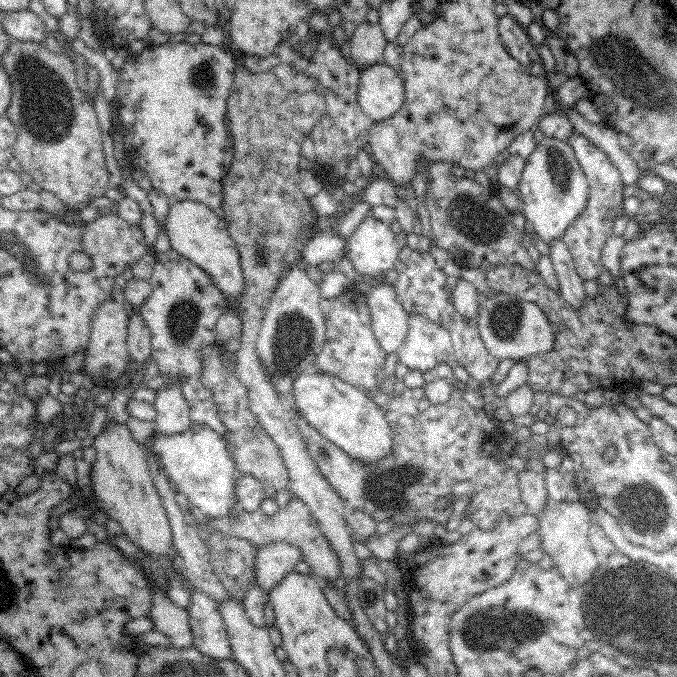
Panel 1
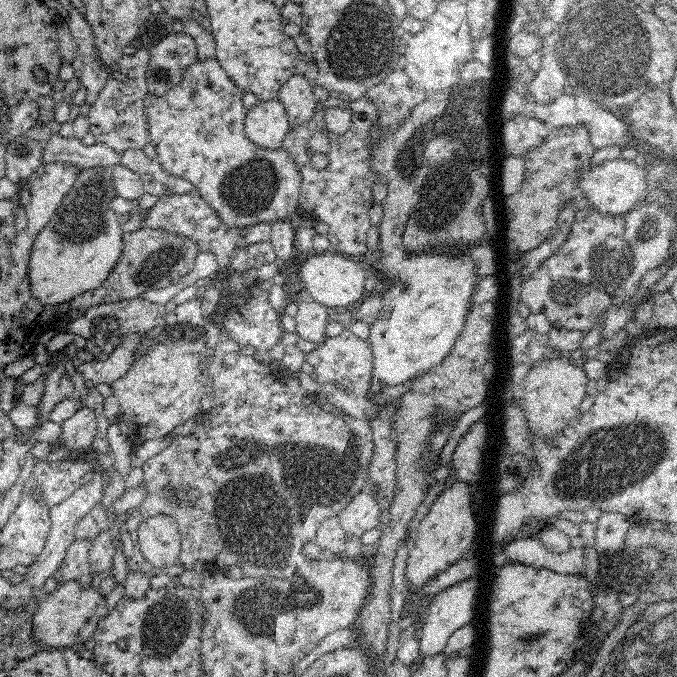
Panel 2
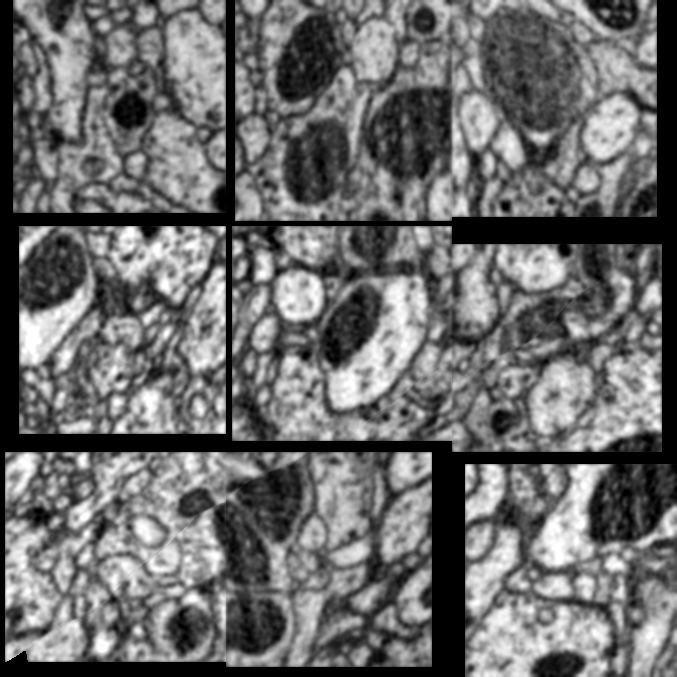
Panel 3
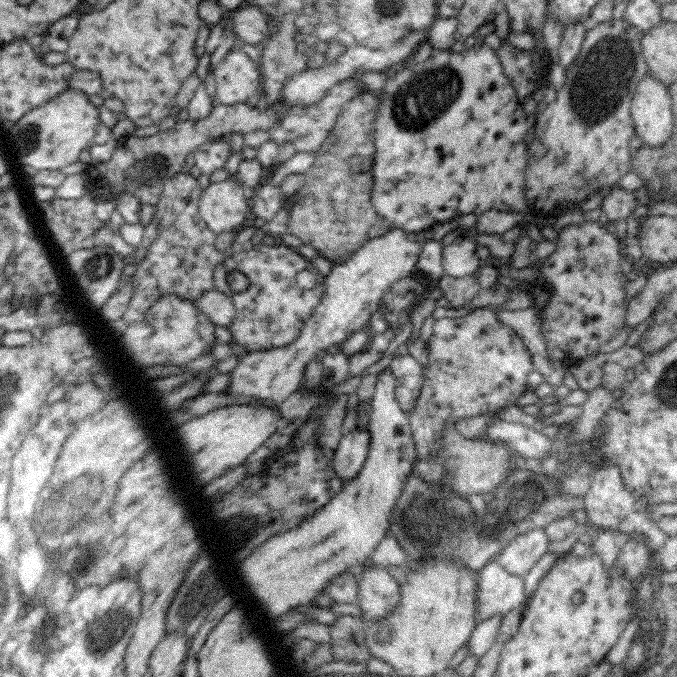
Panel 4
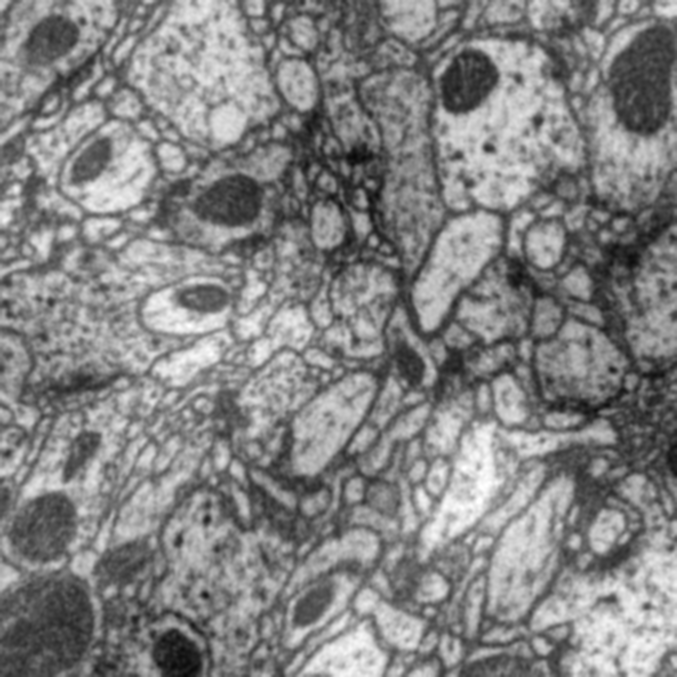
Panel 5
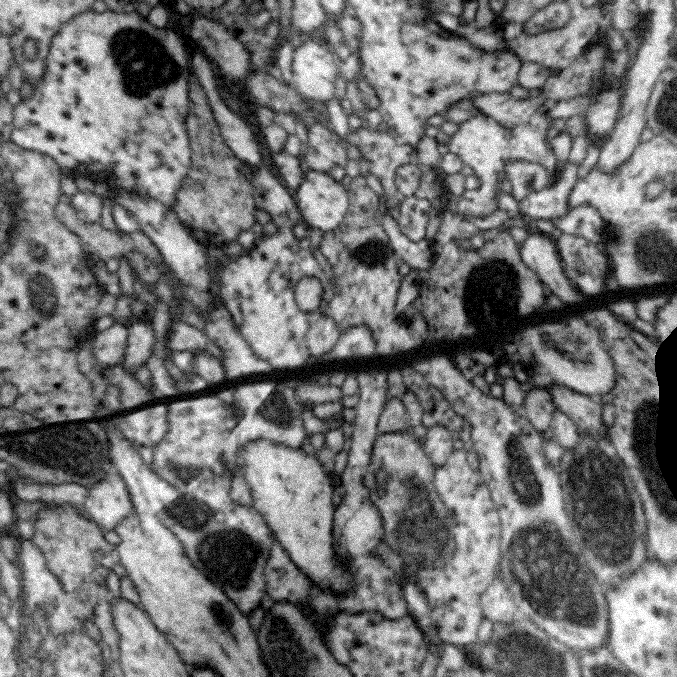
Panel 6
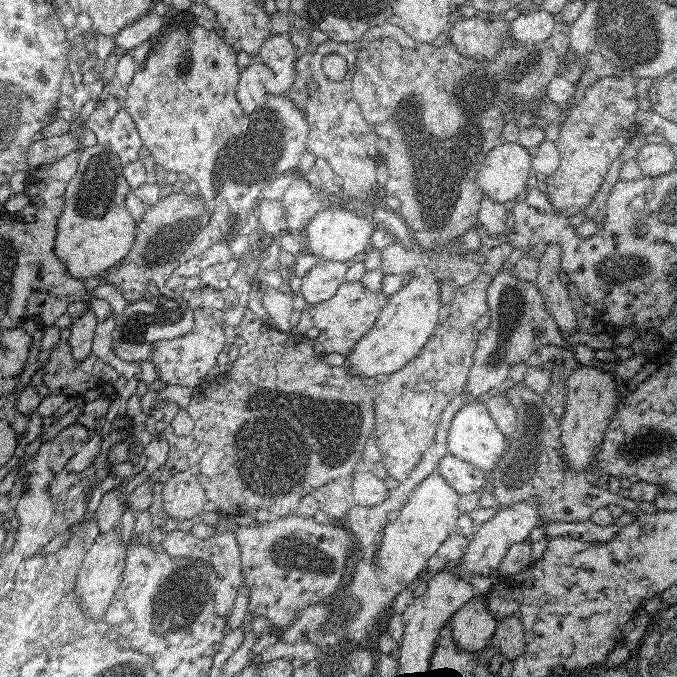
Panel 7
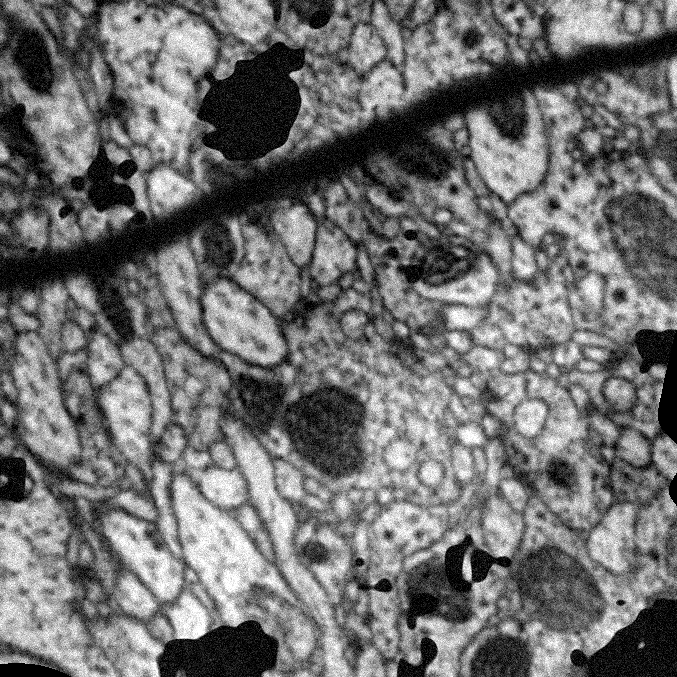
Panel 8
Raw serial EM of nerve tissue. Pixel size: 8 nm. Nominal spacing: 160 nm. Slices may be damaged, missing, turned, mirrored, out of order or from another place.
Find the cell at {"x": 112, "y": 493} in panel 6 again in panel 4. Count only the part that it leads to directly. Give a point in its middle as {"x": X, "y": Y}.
{"x": 379, "y": 589}

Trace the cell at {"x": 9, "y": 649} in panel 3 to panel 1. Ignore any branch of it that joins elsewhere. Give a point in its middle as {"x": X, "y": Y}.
{"x": 563, "y": 525}

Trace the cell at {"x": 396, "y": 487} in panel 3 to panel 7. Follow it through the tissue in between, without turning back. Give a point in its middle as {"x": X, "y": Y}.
{"x": 475, "y": 438}

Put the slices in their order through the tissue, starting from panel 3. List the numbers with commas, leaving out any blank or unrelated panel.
3, 2, 7, 8, 1, 5, 4, 6

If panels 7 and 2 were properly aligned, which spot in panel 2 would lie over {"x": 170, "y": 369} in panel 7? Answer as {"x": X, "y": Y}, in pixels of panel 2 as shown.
{"x": 154, "y": 407}

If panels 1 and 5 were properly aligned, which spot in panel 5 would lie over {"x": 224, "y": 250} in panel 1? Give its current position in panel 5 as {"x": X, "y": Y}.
{"x": 447, "y": 245}

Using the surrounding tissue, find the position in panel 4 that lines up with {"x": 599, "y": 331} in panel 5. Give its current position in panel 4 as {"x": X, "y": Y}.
{"x": 494, "y": 330}

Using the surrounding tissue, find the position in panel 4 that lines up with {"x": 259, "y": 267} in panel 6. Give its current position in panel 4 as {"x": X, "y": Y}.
{"x": 296, "y": 264}

